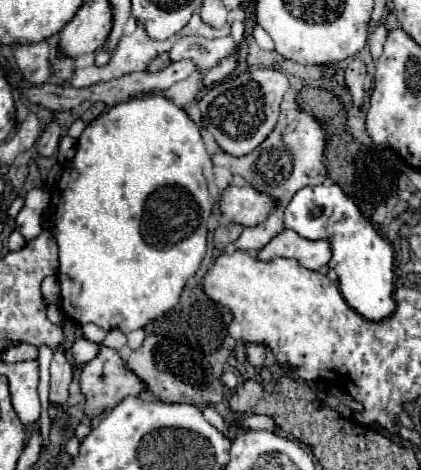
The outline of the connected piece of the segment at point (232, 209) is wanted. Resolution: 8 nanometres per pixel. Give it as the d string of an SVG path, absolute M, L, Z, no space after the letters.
M234 177L234 183L222 193L220 207L222 213L238 225L256 227L266 221L266 217L274 211L274 197L266 193L258 193L246 179Z

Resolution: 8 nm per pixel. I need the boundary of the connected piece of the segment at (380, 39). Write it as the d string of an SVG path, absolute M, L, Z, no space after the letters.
M380 23L380 25L376 27L376 31L372 33L372 37L370 37L370 53L372 53L374 61L376 61L376 59L380 57L380 53L382 53L382 45L384 45L384 41L386 41L386 33L388 33L386 23Z

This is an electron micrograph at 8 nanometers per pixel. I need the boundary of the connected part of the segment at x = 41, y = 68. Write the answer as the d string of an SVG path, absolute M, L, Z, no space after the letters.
M46 41L16 45L16 51L14 51L16 63L18 63L24 79L30 81L30 85L50 83L48 55L50 55L50 47Z

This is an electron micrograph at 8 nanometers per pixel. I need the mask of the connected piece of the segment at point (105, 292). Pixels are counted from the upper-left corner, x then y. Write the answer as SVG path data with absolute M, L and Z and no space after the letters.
M150 95L144 99L130 99L120 105L110 107L106 113L102 113L98 119L94 119L90 125L86 125L82 137L78 139L78 151L74 159L68 163L66 171L62 173L62 179L58 183L58 191L52 195L52 233L58 241L60 249L60 267L58 267L58 281L62 289L62 311L76 319L80 325L94 323L102 327L104 331L110 329L122 329L122 333L130 333L134 329L144 327L146 323L158 319L166 311L170 311L178 299L180 293L188 281L190 275L194 275L200 269L200 263L206 255L206 237L208 237L208 217L212 213L212 207L218 201L218 193L210 185L210 179L214 183L214 171L212 161L206 151L204 139L200 135L198 125L172 101L160 95Z

